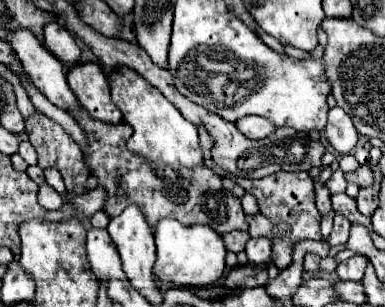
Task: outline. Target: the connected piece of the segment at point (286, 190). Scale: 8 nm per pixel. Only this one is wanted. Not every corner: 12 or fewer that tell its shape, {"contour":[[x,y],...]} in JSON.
{"contour":[[309,172],[235,182],[289,238],[273,240],[279,270],[301,240],[321,240]]}

